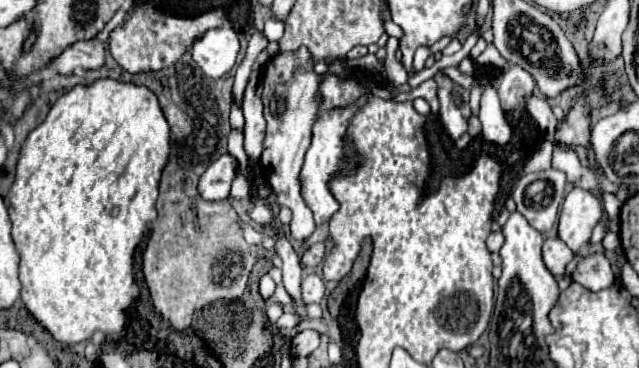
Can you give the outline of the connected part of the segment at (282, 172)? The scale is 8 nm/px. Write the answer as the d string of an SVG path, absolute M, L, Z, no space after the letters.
M300 48L296 54L278 54L274 56L268 66L264 68L264 118L266 118L266 132L264 132L264 150L260 156L262 174L268 180L272 192L276 194L274 206L286 206L292 210L292 222L288 226L288 238L292 242L306 242L308 236L314 232L316 224L312 220L312 212L306 206L304 198L300 196L298 174L302 170L304 154L310 146L310 134L318 104L318 82L322 76L314 74L314 62L306 48Z

